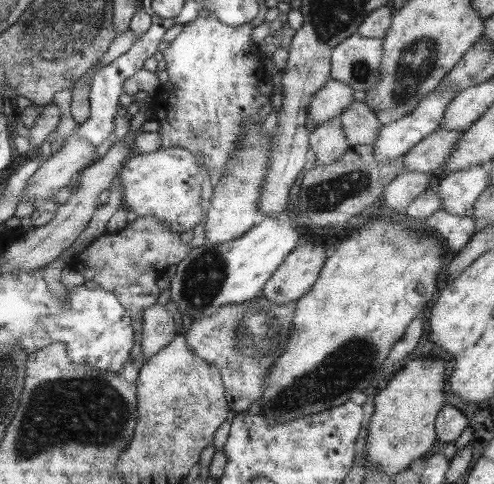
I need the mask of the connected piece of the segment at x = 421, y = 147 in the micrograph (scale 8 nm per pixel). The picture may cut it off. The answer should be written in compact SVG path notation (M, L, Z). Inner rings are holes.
M436 129L432 135L417 143L405 153L404 171L439 172L440 167L454 152L454 144L462 136L460 129Z

